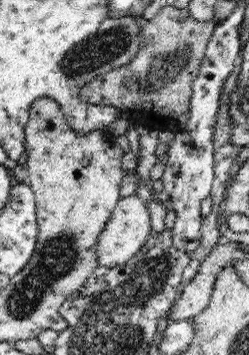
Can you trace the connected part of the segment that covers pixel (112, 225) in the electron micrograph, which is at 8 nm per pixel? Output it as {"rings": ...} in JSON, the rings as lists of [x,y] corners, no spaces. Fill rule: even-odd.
{"rings":[[[137,195],[120,198],[97,240],[95,246],[97,263],[105,267],[125,264],[147,242],[149,234],[151,234],[151,216],[143,199]]]}

